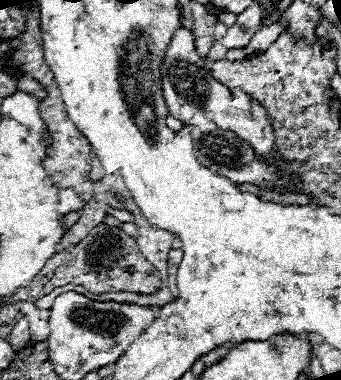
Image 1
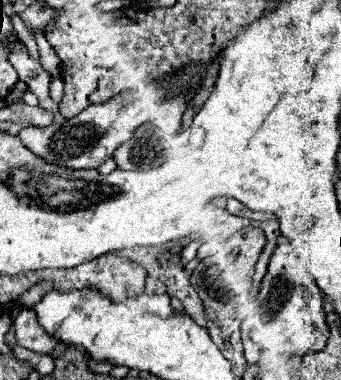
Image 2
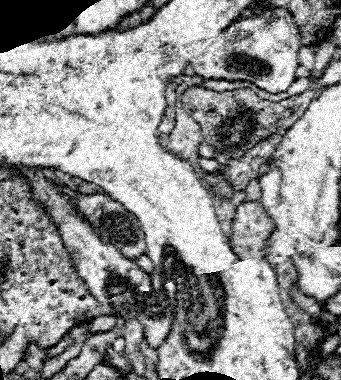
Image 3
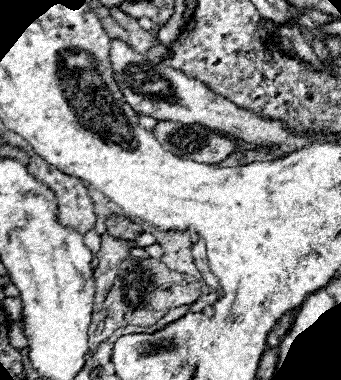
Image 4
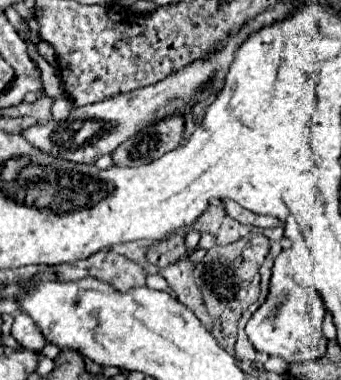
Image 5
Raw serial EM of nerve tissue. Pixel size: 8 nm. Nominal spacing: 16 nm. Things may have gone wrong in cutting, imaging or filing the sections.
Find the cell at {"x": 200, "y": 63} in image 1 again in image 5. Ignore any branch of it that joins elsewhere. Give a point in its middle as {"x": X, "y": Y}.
{"x": 94, "y": 131}

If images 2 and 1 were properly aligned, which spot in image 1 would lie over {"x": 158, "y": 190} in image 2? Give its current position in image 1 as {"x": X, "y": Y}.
{"x": 178, "y": 170}

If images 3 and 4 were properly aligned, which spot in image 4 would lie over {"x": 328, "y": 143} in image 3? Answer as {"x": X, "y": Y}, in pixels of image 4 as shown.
{"x": 50, "y": 319}

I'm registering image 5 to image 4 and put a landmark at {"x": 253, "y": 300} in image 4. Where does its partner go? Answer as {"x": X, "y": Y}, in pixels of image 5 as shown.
{"x": 307, "y": 203}

